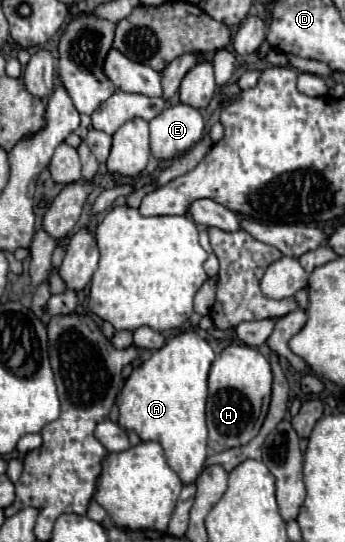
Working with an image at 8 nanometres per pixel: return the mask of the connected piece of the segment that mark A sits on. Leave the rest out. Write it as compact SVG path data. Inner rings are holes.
M195 331L179 333L173 339L169 339L161 349L157 349L145 363L141 363L139 369L133 369L131 377L125 381L125 387L117 399L117 407L121 413L119 425L125 427L127 431L135 431L141 437L141 441L161 443L171 469L181 477L183 483L193 483L207 459L207 379L213 359L215 353L203 337L199 337Z

